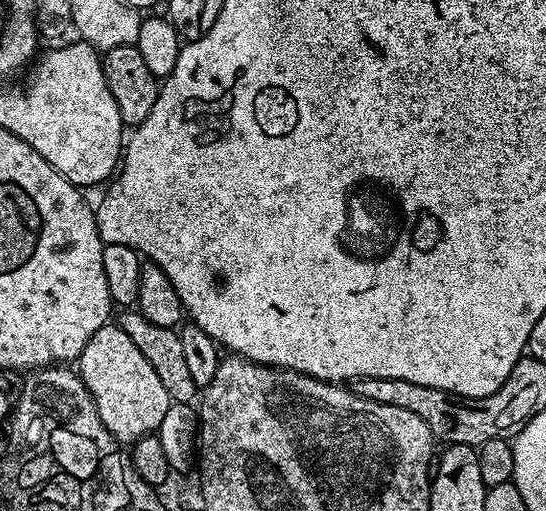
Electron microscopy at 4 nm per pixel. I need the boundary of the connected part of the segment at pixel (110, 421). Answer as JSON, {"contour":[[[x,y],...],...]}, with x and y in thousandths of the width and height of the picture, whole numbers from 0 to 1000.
{"contour":[[[196,632],[190,640],[183,640],[183,648],[176,648],[176,656],[168,656],[168,663],[161,663],[154,687],[143,697],[139,730],[158,751],[190,836],[209,853],[211,861],[225,873],[238,875],[258,855],[288,849],[300,812],[311,796],[311,775],[308,765],[300,765],[300,750],[293,750],[293,734],[278,726],[278,710],[271,710],[271,703],[264,703],[264,693],[256,689],[256,679],[249,679],[242,663],[234,663],[222,634]]]}

